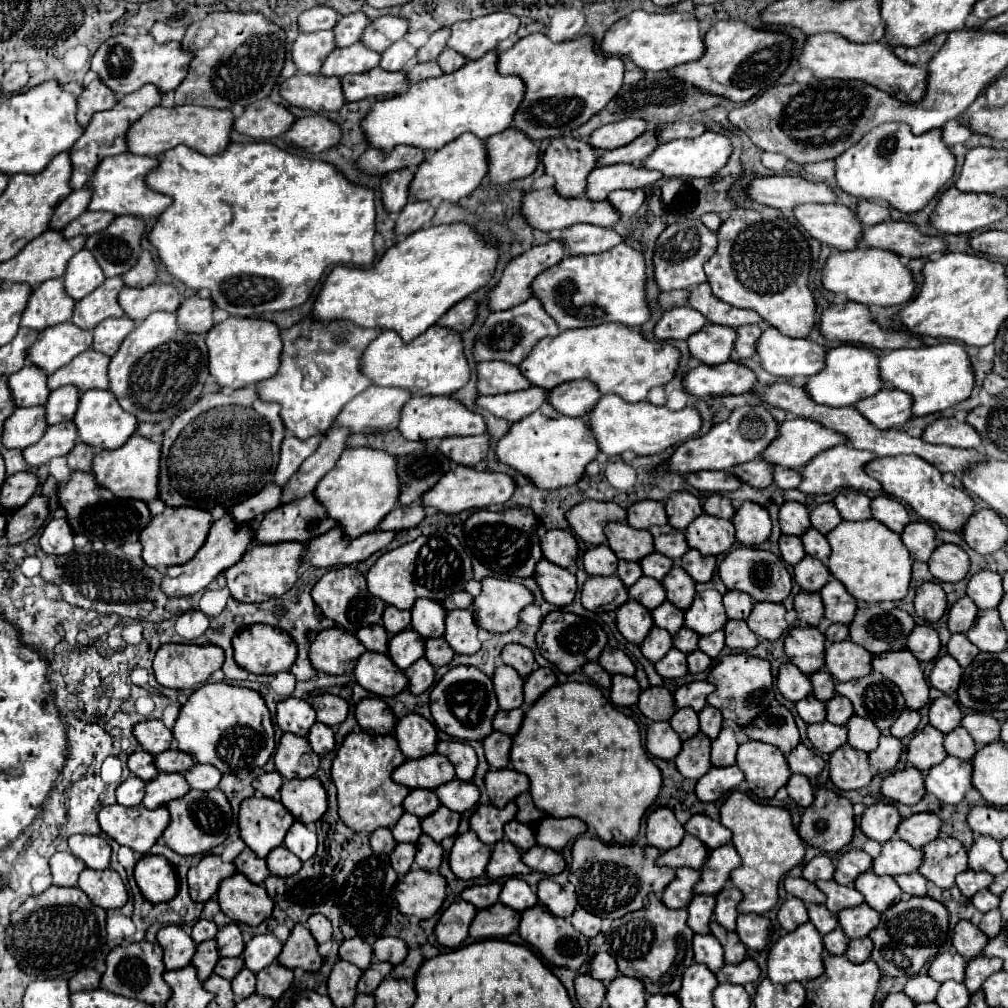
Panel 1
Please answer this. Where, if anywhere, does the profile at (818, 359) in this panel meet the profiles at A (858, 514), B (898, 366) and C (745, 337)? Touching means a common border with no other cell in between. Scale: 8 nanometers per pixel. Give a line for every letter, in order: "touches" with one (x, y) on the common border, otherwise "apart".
A: apart
B: apart
C: touches (756, 343)

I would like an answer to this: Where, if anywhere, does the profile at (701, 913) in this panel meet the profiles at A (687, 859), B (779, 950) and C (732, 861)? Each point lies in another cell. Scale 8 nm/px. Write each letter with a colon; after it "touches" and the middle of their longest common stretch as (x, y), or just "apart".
A: apart
B: apart
C: touches (704, 894)

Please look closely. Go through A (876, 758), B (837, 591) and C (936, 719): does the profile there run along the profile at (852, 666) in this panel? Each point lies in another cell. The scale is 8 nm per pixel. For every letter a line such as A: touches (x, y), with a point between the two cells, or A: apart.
A: apart
B: apart
C: apart

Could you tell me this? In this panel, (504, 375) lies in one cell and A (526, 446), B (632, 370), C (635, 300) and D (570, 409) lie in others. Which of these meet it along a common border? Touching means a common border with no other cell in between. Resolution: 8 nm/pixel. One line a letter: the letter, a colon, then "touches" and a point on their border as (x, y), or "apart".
A: apart
B: touches (524, 376)
C: apart
D: apart

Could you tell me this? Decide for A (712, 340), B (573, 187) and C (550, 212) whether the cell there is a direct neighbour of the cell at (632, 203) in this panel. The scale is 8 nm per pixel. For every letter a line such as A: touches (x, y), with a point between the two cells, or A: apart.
A: apart
B: apart
C: touches (615, 208)

